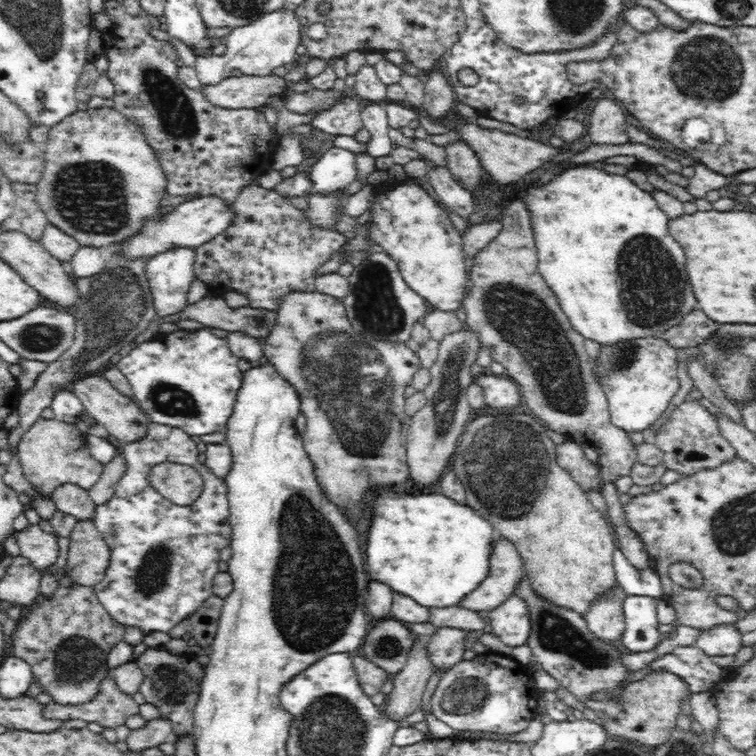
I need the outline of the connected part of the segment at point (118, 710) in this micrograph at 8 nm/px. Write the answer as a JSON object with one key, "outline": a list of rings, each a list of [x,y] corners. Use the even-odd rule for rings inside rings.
{"outline":[[[101,680],[98,692],[88,700],[73,705],[64,705],[52,700],[43,709],[48,718],[72,720],[81,718],[97,722],[103,728],[115,729],[132,714],[139,711],[139,699],[124,694],[112,680]]]}

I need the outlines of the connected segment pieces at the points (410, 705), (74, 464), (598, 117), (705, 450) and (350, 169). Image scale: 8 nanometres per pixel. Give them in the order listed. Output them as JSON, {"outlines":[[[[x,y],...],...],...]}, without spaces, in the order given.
{"outlines":[[[[423,637],[416,640],[404,669],[396,673],[392,680],[393,688],[385,695],[382,706],[392,715],[393,722],[402,722],[413,712],[420,711],[426,683],[434,674],[424,641]]],[[[40,417],[32,428],[27,429],[17,446],[17,459],[24,478],[41,496],[50,497],[59,485],[68,483],[89,491],[101,478],[103,464],[92,457],[86,442],[86,436],[76,423],[64,422],[56,417]]],[[[597,99],[590,114],[588,138],[592,145],[625,145],[628,141],[628,124],[624,108],[611,99]]],[[[690,398],[678,405],[654,435],[654,445],[663,452],[663,465],[682,477],[692,476],[704,468],[718,468],[724,461],[738,457],[732,443],[722,436],[718,419],[706,406]]],[[[330,144],[322,158],[310,168],[309,174],[314,182],[314,192],[328,194],[342,190],[358,177],[356,154]]]]}

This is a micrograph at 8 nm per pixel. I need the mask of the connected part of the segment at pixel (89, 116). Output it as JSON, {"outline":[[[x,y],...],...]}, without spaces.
{"outline":[[[101,107],[75,111],[74,115],[50,130],[43,149],[44,170],[41,180],[35,185],[37,207],[46,215],[50,225],[75,238],[80,247],[95,247],[107,253],[138,233],[148,217],[159,215],[162,200],[166,198],[167,177],[147,142],[143,128],[131,123],[118,110]]]}

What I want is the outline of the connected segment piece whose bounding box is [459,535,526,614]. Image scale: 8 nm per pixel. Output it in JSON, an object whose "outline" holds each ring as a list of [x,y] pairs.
{"outline":[[[497,535],[490,556],[490,572],[486,580],[468,598],[460,602],[460,608],[487,614],[501,606],[518,591],[519,580],[526,575],[523,558],[514,543]]]}

